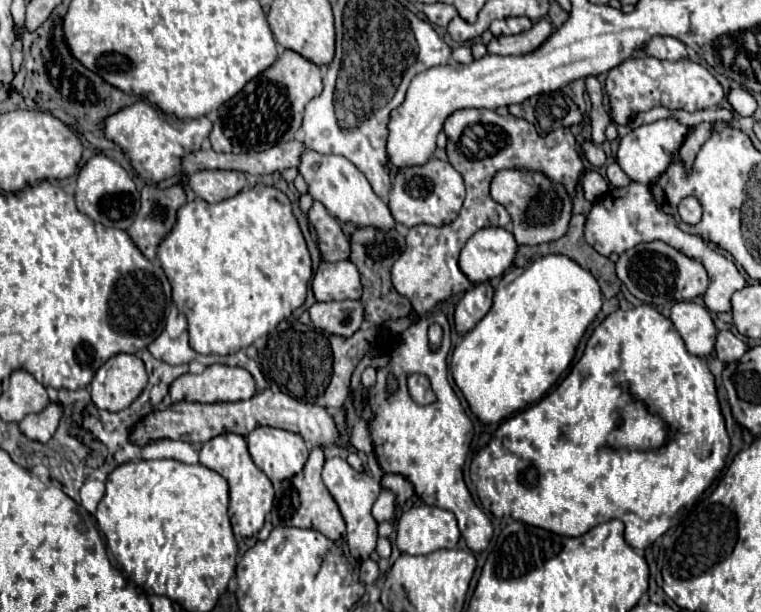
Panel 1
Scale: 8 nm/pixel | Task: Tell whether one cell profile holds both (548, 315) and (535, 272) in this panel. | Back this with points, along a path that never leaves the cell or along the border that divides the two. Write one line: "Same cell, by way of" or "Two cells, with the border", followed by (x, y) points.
Same cell, by way of (543, 303)

